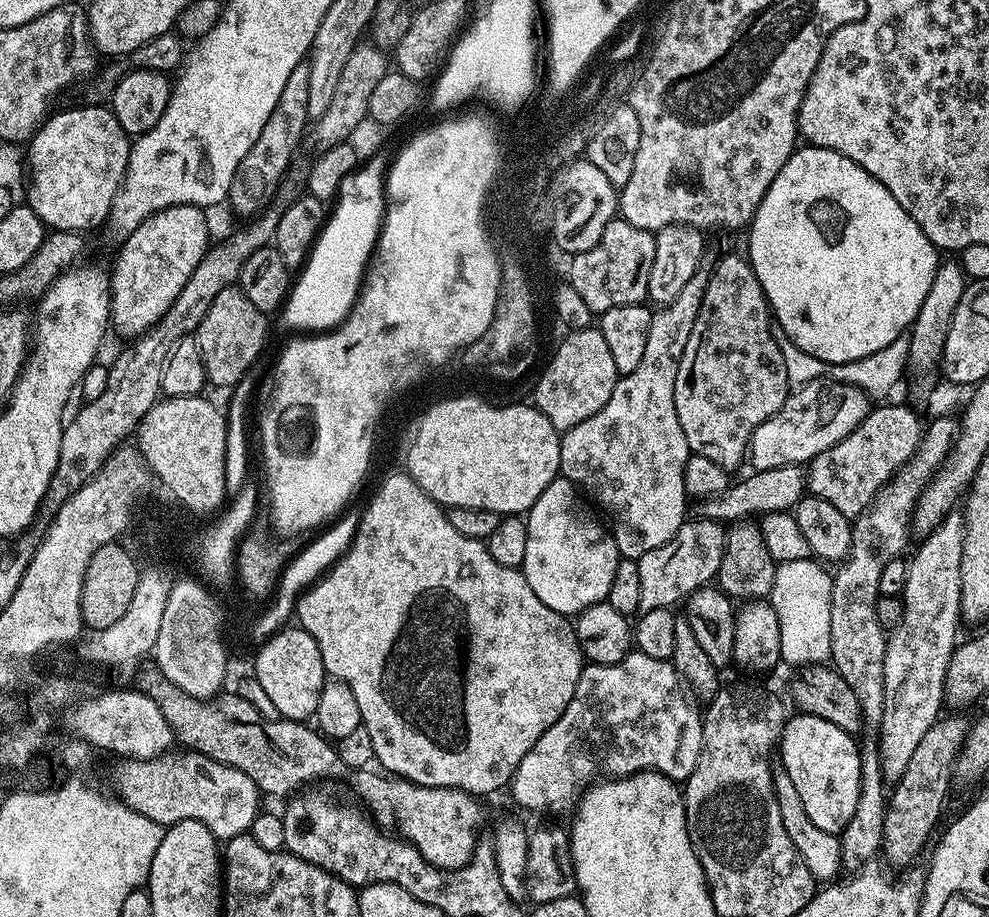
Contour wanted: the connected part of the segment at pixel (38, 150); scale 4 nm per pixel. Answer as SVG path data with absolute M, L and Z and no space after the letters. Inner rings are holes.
M111 107L68 108L57 116L49 115L26 148L26 176L32 179L28 207L52 230L83 233L84 228L103 225L124 180L129 147L130 138L118 126Z

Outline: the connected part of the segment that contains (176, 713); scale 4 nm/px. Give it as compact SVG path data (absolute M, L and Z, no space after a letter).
M156 674L150 678L147 677L144 684L145 692L148 693L151 700L156 701L156 705L159 706L166 718L166 722L171 726L173 737L179 743L181 740L184 743L181 745L185 749L200 752L220 764L228 764L232 768L242 770L242 774L249 776L256 783L257 789L261 793L269 792L272 796L285 795L284 797L287 797L294 790L291 788L296 787L302 780L308 782L313 778L323 777L325 774L331 773L328 771L332 767L337 767L337 749L315 727L299 720L285 720L283 718L271 720L266 718L250 701L245 700L243 695L224 696L225 694L217 694L209 700L199 700L182 691L182 689L176 688L175 685L165 682Z

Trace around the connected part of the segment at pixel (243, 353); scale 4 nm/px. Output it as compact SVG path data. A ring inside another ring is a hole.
M236 286L222 289L214 302L210 302L194 333L209 385L217 384L228 390L253 371L252 363L259 358L268 340L268 320L269 317L260 312L258 306L254 306L254 302L250 302L250 298L246 298L246 294Z

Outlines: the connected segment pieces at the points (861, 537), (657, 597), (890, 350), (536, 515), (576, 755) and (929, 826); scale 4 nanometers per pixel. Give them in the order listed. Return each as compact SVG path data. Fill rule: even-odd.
M938 417L925 427L920 444L911 458L878 490L867 510L855 517L852 545L840 568L832 576L830 602L831 663L846 678L846 686L854 690L860 703L860 719L865 729L875 729L884 716L884 658L870 650L874 634L881 633L876 598L880 595L880 579L886 562L897 559L910 541L910 521L925 485L948 456L956 439L958 424L953 417Z
M689 519L680 525L670 542L642 554L638 574L642 574L642 602L640 612L679 605L696 588L705 587L717 579L724 557L726 532L715 520ZM692 520L692 521L691 521ZM680 600L680 601L679 601Z
M773 323L772 333L778 342L778 350L782 350L782 362L786 362L786 374L788 375L789 385L809 384L815 380L827 377L829 372L831 372L835 379L843 380L845 384L855 384L863 388L865 392L875 394L875 392L888 392L899 380L901 383L905 379L908 367L908 351L910 350L910 342L907 335L894 338L894 342L890 342L890 346L882 346L882 350L878 350L878 354L870 354L866 358L855 360L849 364L833 364L830 368L826 362L806 354L798 346L794 346L794 342L790 342L786 330L782 330L780 324Z
M557 478L542 490L542 494L534 502L534 506L526 513L528 533L526 534L526 558L522 571L530 590L550 606L550 610L560 612L572 618L592 608L596 604L603 604L610 594L610 585L614 583L614 570L618 570L621 562L620 551L611 531L604 528L588 513L586 505L580 501L581 493L576 485L569 480Z
M633 650L617 664L589 663L582 670L578 686L574 690L574 698L570 698L558 722L554 722L554 726L550 726L542 734L516 768L520 773L520 780L526 780L526 784L534 782L532 788L552 788L552 810L560 810L563 804L571 805L581 793L580 784L587 785L599 768L608 772L604 774L612 778L655 770L669 776L671 780L687 781L689 774L696 769L700 748L704 744L701 713L696 713L688 705L687 699L689 697L671 660L650 658L650 654Z
M948 714L937 720L930 730L926 730L926 738L918 742L918 750L914 750L910 758L910 766L906 766L906 774L895 781L893 790L886 800L884 814L884 843L882 856L892 864L908 864L924 848L928 839L933 839L932 831L936 828L936 819L944 808L944 799L948 796L948 784L952 779L952 766L956 756L964 747L968 736L969 721L964 721L960 714Z

